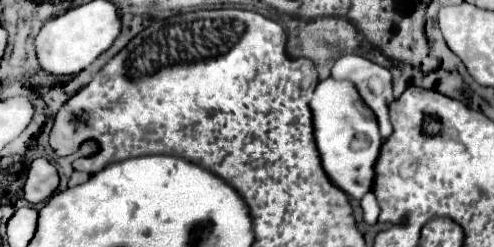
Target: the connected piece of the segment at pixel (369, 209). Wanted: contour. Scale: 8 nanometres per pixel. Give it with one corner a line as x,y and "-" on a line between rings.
367,193
363,199
361,199
361,207
363,207
363,217
369,225
373,225
379,217
379,205
377,205
377,199
373,193

